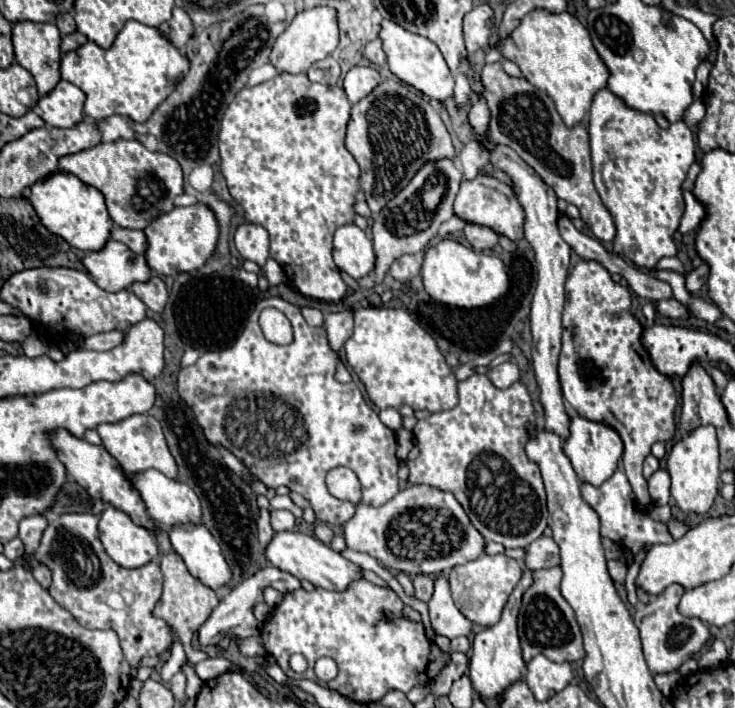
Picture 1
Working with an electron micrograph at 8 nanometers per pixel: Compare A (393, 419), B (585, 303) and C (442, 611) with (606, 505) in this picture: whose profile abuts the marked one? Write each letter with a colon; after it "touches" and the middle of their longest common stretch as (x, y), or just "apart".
A: apart
B: touches (632, 489)
C: apart

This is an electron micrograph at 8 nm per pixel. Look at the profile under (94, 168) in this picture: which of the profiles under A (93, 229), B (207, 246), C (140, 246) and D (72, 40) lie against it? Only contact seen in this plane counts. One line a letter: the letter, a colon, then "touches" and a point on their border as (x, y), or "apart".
A: touches (95, 188)
B: touches (159, 217)
C: touches (128, 228)
D: apart

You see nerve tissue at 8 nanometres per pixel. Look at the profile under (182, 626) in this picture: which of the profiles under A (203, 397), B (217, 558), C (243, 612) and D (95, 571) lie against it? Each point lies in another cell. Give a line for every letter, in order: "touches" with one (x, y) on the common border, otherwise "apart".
A: apart
B: touches (194, 576)
C: touches (209, 615)
D: touches (160, 596)

